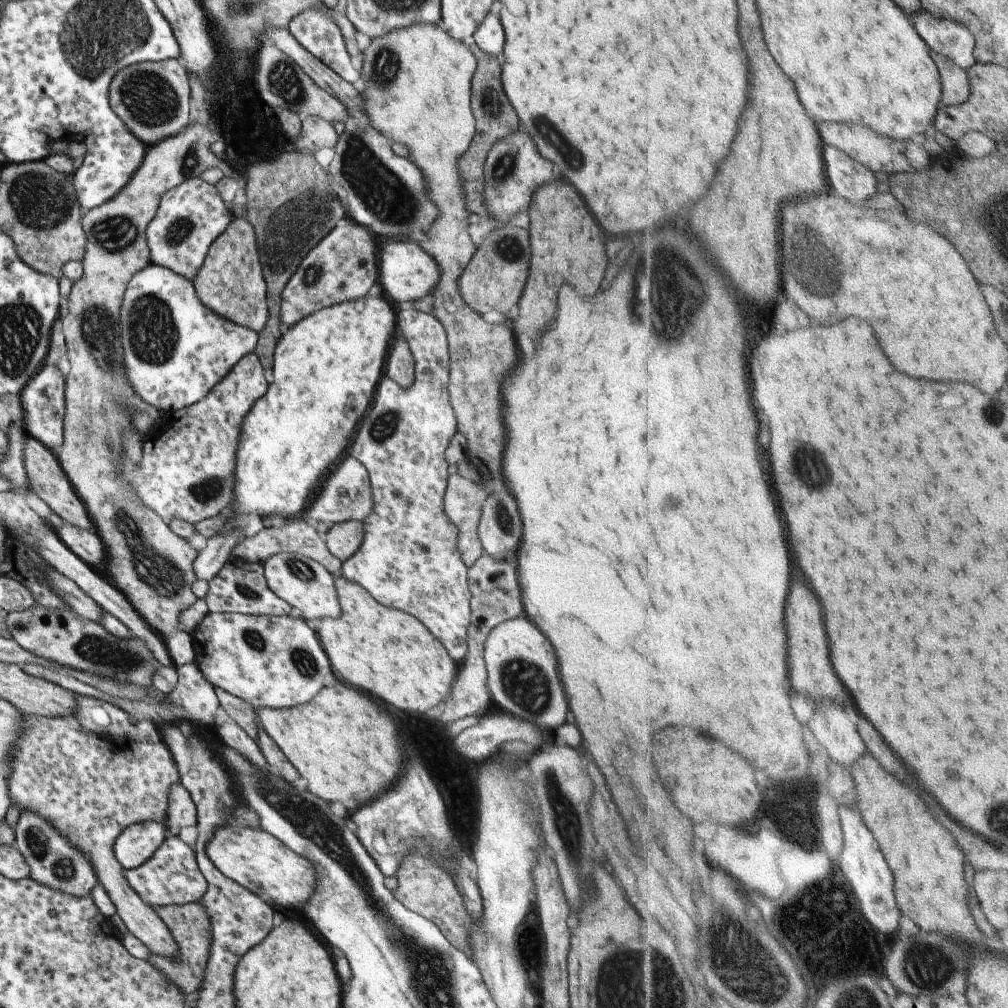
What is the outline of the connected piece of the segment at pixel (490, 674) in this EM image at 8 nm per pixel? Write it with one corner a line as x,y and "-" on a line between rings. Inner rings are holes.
521,613
515,618
499,623
490,630
484,642
482,655
490,702
498,712
509,713
521,720
535,722
538,727
545,726
551,730
563,724
563,718
567,714
567,702
565,702
561,684
557,680
557,662
555,662
553,648
525,614

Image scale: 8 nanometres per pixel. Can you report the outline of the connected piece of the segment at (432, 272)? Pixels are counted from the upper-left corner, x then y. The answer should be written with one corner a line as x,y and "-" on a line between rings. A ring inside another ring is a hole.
383,238
377,243
376,261
378,262
378,278
381,292
385,292
391,300
397,302
415,302
430,294
439,282
440,270
435,260
431,258
417,242
408,243
407,240

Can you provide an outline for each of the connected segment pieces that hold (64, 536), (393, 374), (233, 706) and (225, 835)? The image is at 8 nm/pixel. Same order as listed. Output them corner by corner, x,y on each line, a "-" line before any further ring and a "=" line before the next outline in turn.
67,522
53,530
72,553
91,568
97,569
97,564
105,562
104,544
95,532
71,526
=
395,336
395,344
391,346
385,376
389,377
400,389
408,389
414,381
414,362
406,342
401,336
=
215,687
214,691
221,708
241,727
241,730
243,730
251,740
256,741
258,739
257,733
259,727
256,720
256,709
248,702
229,694
222,688
=
241,826
221,827
206,843
205,850
205,855
221,874
269,904
300,907
314,892
316,876
311,862
288,849
267,831

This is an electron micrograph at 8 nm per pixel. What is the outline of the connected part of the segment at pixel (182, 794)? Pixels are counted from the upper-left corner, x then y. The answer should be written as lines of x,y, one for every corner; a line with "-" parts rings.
180,783
171,785
164,823
168,831
177,836
181,828
196,826
196,806

